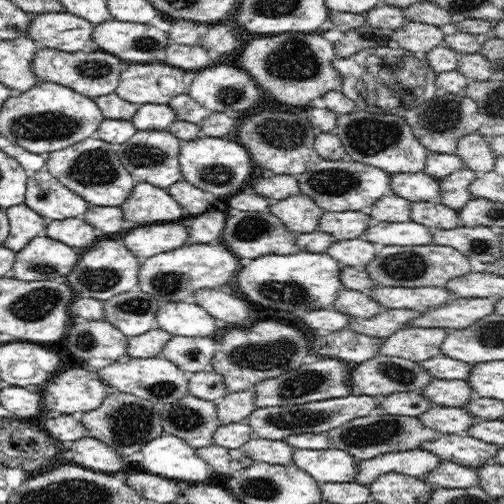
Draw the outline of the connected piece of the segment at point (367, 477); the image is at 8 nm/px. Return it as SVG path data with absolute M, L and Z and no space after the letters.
M422 449L391 452L360 461L356 477L358 484L369 485L378 476L398 472L411 477L422 478L432 472L442 461L439 456Z

